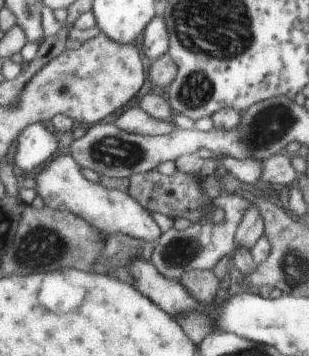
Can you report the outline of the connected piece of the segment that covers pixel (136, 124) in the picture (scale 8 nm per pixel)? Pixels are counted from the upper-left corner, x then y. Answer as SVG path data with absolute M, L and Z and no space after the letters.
M139 106L125 109L114 123L119 129L130 134L156 136L170 134L179 129L173 122L164 122L145 113Z

